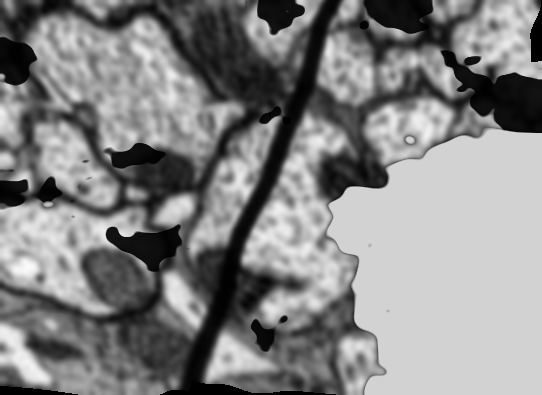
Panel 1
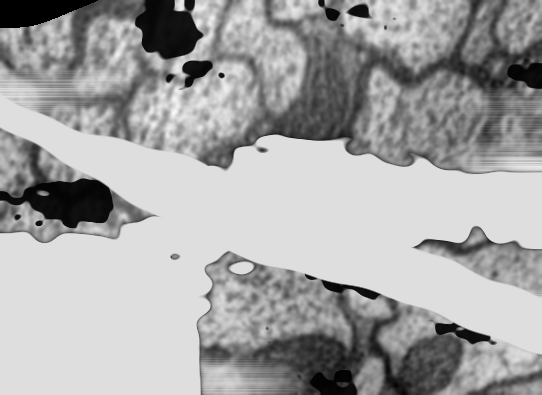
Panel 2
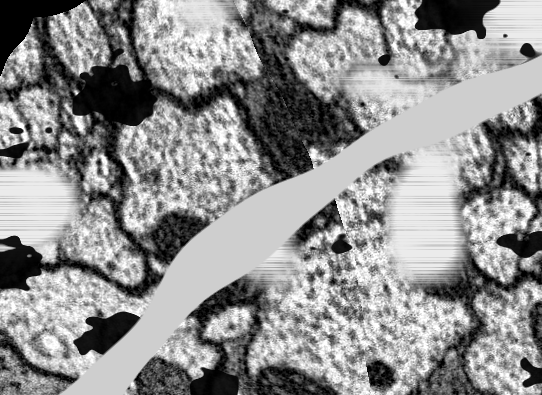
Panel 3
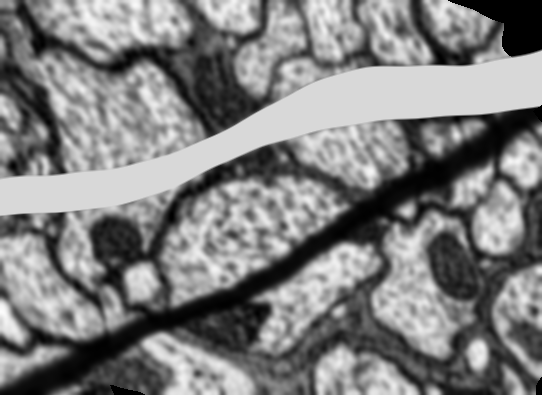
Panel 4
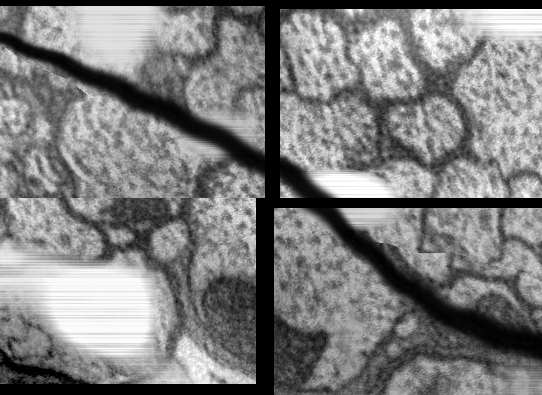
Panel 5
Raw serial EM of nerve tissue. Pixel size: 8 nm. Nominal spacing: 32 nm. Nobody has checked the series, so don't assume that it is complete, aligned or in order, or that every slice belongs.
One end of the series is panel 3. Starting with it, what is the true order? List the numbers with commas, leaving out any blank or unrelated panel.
3, 2, 1, 4, 5

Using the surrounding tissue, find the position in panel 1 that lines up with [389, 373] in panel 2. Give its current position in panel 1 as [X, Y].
[156, 286]

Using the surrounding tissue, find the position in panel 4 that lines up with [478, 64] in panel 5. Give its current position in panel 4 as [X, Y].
[491, 51]

